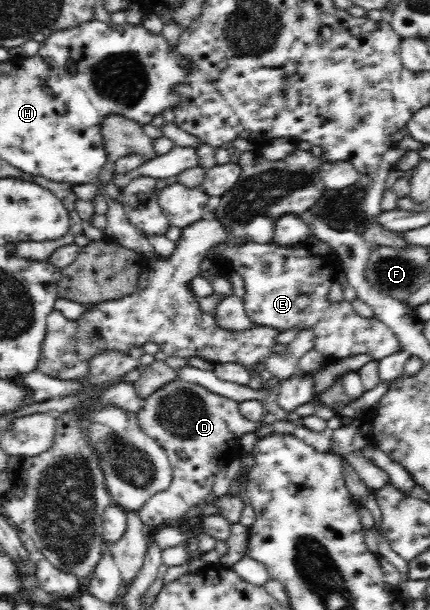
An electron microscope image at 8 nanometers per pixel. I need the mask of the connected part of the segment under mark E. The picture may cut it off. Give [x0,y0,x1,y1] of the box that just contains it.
[205,240,400,361]

